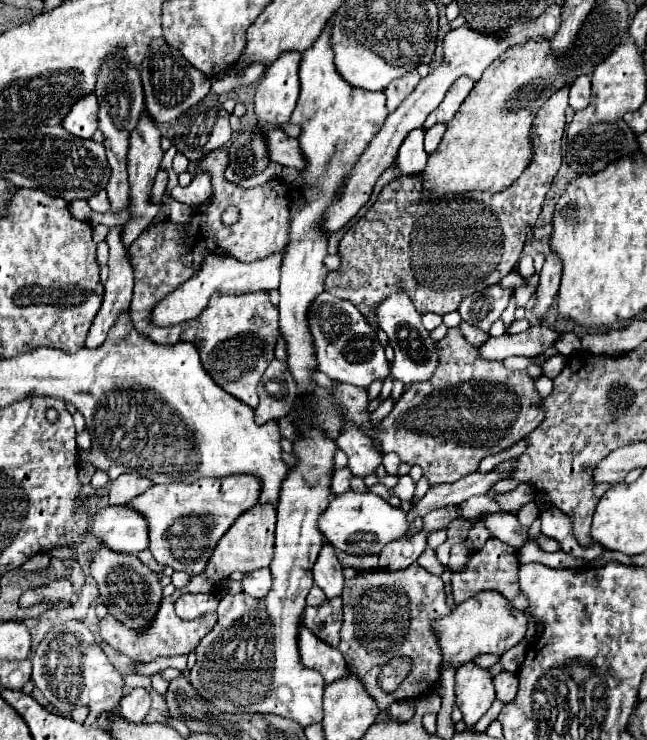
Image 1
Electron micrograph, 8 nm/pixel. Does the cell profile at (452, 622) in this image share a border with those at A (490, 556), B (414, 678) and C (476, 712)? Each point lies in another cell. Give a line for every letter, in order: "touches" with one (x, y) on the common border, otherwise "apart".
A: touches (497, 592)
B: touches (436, 634)
C: touches (463, 663)

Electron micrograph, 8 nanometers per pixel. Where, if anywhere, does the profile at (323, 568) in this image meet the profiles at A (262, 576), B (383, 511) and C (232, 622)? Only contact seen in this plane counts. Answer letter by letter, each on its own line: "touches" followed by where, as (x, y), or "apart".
A: apart
B: touches (331, 544)
C: touches (315, 563)

